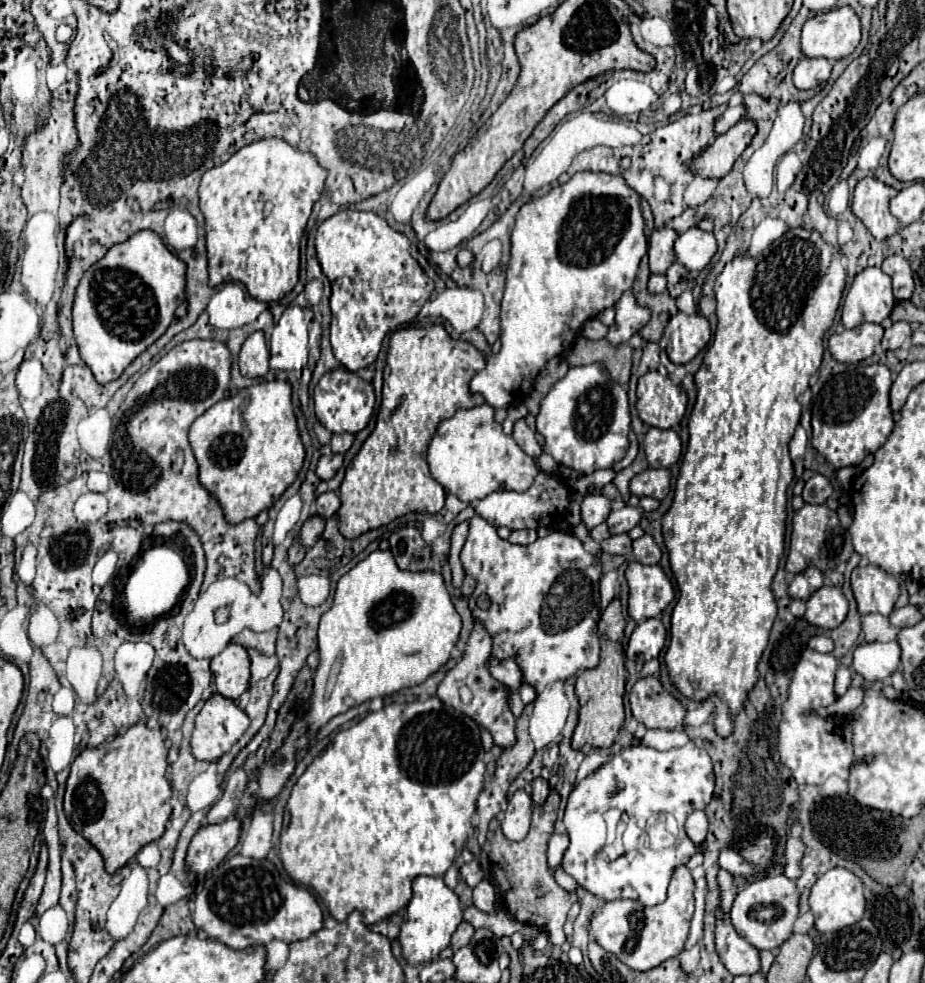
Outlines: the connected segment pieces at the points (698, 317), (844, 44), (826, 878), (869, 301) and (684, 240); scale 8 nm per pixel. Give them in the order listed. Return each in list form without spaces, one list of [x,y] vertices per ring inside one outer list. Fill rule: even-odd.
[[[678,312],[664,328],[664,336],[668,338],[668,358],[674,364],[686,364],[710,342],[710,322],[700,312]]]
[[[840,6],[836,10],[816,14],[802,26],[800,44],[802,44],[802,54],[806,58],[840,60],[844,56],[850,56],[858,46],[858,42],[860,42],[860,20],[850,6]]]
[[[834,868],[828,870],[816,884],[814,884],[814,894],[810,892],[810,910],[816,920],[816,930],[820,934],[826,932],[838,932],[846,926],[856,924],[862,920],[866,911],[866,899],[864,897],[864,884],[862,880],[852,874],[846,868]]]
[[[864,268],[844,298],[842,324],[844,328],[856,328],[864,322],[880,324],[890,316],[894,304],[890,276],[880,268]]]
[[[690,228],[674,242],[674,254],[680,264],[692,272],[700,272],[716,254],[716,238],[712,232]]]

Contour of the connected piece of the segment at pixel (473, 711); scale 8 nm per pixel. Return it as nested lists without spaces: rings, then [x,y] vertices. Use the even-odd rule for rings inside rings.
[[[474,620],[474,628],[472,628],[472,634],[470,634],[470,638],[466,642],[464,656],[452,670],[446,672],[446,678],[438,686],[438,698],[440,698],[442,704],[452,706],[458,712],[474,718],[480,726],[484,726],[492,734],[494,742],[500,748],[506,748],[506,746],[514,744],[514,724],[516,724],[516,718],[514,718],[514,714],[508,708],[508,694],[506,694],[506,690],[488,672],[490,648],[492,648],[490,634],[484,630],[482,622]]]

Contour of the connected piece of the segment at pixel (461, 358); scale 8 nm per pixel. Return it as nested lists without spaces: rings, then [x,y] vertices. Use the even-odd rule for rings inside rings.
[[[442,324],[402,328],[390,336],[376,428],[346,468],[340,486],[342,506],[336,516],[344,538],[358,538],[408,512],[436,514],[444,508],[446,492],[428,472],[428,442],[440,420],[460,408],[484,404],[480,394],[470,394],[470,380],[482,366],[486,366],[482,352],[470,342],[452,340]]]

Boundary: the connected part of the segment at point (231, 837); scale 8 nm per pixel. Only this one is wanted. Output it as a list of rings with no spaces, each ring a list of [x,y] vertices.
[[[228,818],[222,824],[202,826],[186,852],[188,870],[202,878],[206,872],[214,870],[226,854],[236,846],[240,836],[240,822],[236,818]]]

